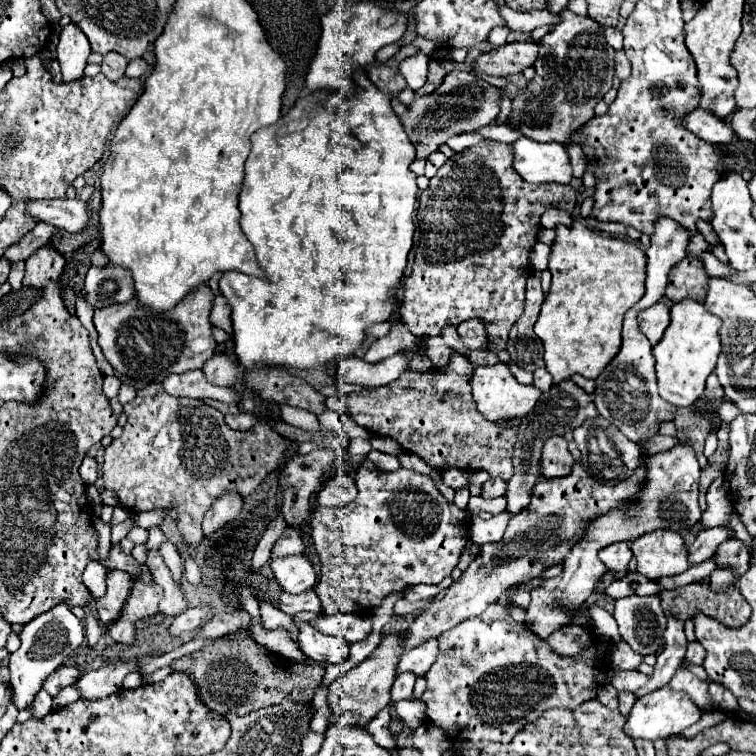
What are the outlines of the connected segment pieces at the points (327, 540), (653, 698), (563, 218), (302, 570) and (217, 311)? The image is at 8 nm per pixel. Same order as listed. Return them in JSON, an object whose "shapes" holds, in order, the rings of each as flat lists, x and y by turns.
{"shapes":[[[356,470,358,496,342,508,316,506,310,514,310,538,320,558,318,598,324,614,368,614,376,610,390,594,402,592,406,586,440,584,456,568,464,546,470,540,470,514,448,502,426,474,412,470]],[[664,686,636,700,626,722,626,734,632,738,644,738,644,740,668,738,670,734,680,734,688,726,696,724,700,716,702,716,702,710,686,696,686,692,674,692,674,688]],[[546,210,544,216,542,216,542,226,544,228,556,228,556,226,566,226,566,228,572,228,572,218,570,214,566,214,564,210]],[[302,554,276,558,270,562,272,574,284,592,300,594,316,584,316,574,310,560]],[[216,296,214,308,210,314,210,320,216,328,222,328,226,334,232,334,232,324,230,324,230,306,222,296]]]}

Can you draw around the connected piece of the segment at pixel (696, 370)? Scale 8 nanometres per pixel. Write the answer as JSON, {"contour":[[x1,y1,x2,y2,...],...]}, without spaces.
{"contour":[[682,300,672,306,672,322,662,340,652,348,652,356,656,360,658,390,666,402,674,404,676,408,686,408,702,398,706,378,714,372,716,358,722,348,718,336,720,326,722,320,710,314,700,302]]}

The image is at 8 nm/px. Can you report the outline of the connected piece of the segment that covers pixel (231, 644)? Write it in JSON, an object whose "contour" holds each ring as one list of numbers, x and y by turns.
{"contour":[[244,630,236,632,238,638,224,638,204,650,192,652,172,662,174,670,184,670,198,686,200,700,214,712,236,712,244,716,256,708,280,704,284,698,310,702,314,688,324,676,324,664,318,662,292,662,278,654,272,654,252,638,242,638]]}

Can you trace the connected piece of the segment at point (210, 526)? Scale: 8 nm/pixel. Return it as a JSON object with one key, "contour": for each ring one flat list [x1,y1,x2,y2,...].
{"contour":[[228,492,226,496,220,496,218,500,214,500,214,504,208,508,202,528,206,534,212,534,214,530,222,528,226,522,236,520,238,514,242,510,242,498,238,496,238,492]]}

